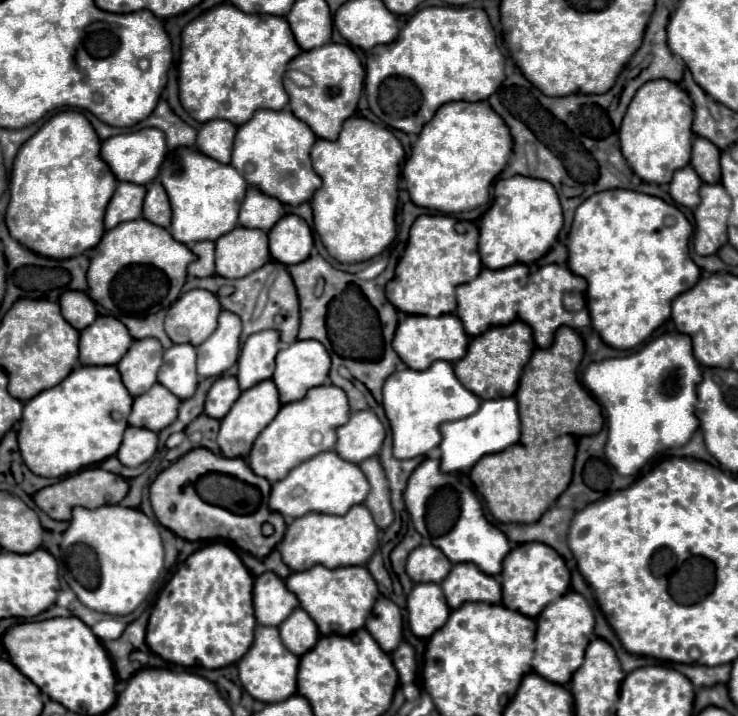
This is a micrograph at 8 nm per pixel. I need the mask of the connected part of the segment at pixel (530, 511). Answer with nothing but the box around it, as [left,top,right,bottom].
[470,435,576,523]

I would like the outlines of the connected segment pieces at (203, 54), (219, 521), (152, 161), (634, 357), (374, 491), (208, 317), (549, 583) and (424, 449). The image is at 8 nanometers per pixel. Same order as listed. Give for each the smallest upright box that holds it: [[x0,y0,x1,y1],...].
[[178,3,302,125],[150,447,286,557],[100,127,166,185],[582,333,702,475],[360,457,394,529],[164,289,220,345],[500,543,570,617],[382,361,480,459]]

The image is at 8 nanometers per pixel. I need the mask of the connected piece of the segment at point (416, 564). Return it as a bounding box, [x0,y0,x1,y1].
[406,545,452,583]

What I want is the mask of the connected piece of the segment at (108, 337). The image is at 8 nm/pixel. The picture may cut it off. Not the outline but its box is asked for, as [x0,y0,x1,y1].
[80,315,132,365]

